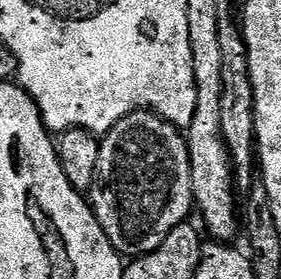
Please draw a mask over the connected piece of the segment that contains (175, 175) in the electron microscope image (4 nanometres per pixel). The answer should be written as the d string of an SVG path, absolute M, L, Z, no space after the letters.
M144 109L125 116L113 129L102 136L99 148L101 157L97 161L97 177L89 192L89 202L97 221L105 229L113 249L123 257L138 257L153 253L161 241L173 229L188 222L187 214L195 207L191 158L184 132L162 115Z

